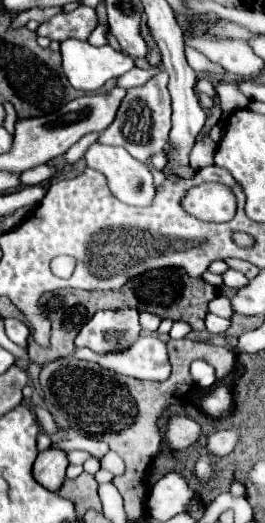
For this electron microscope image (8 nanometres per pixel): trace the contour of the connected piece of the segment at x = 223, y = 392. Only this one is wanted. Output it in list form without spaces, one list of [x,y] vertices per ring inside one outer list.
[[[216,386],[216,390],[202,396],[200,408],[212,418],[226,418],[230,414],[230,390],[226,386]]]

